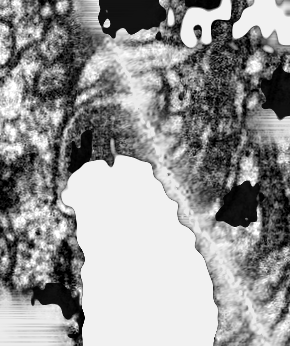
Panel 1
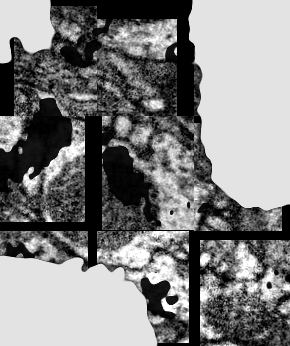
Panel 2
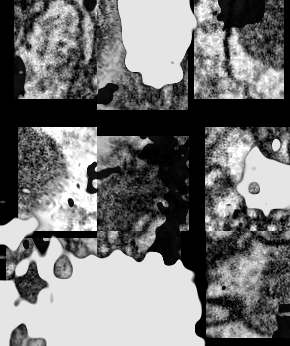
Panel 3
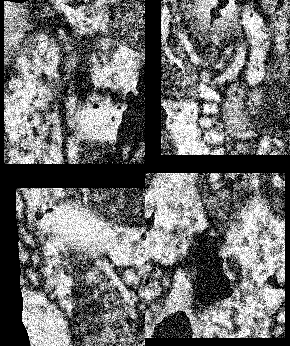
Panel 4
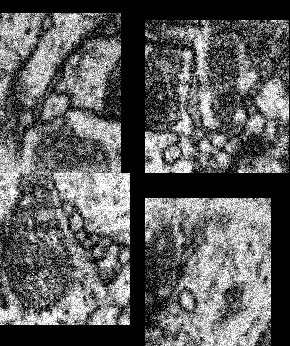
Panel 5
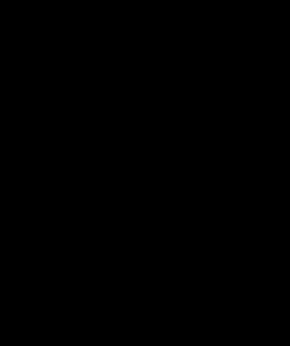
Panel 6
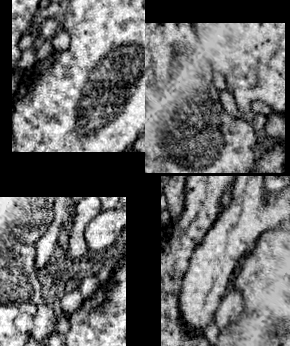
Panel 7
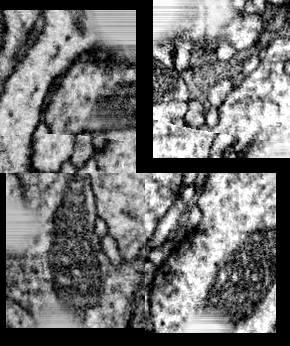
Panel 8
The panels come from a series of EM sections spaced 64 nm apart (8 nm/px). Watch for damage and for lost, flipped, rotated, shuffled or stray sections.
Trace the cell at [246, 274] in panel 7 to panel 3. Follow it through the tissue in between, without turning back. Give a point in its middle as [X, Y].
[270, 280]

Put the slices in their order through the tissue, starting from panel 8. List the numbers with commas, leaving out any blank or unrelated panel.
8, 7, 5, 4, 3, 2, 1

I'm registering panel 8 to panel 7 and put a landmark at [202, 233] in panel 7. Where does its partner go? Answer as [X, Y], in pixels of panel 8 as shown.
[16, 56]

